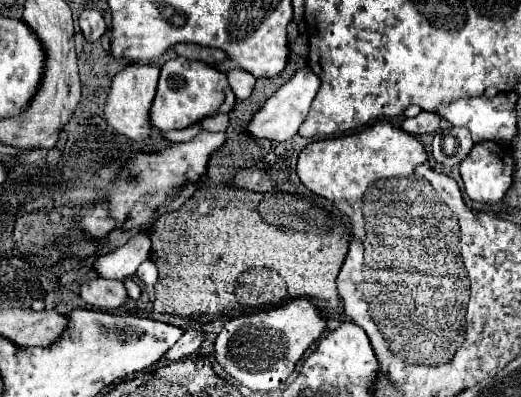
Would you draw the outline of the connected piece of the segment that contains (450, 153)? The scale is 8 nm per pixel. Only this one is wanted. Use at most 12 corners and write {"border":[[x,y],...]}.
{"border":[[445,125],[435,133],[433,157],[447,169],[467,157],[467,129]]}

